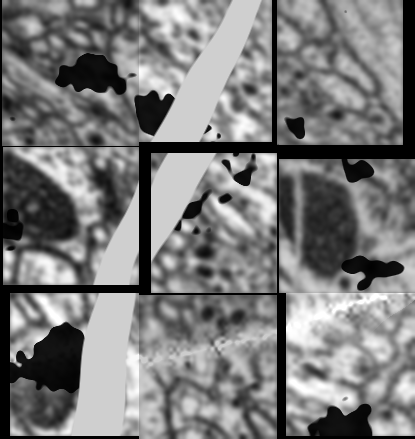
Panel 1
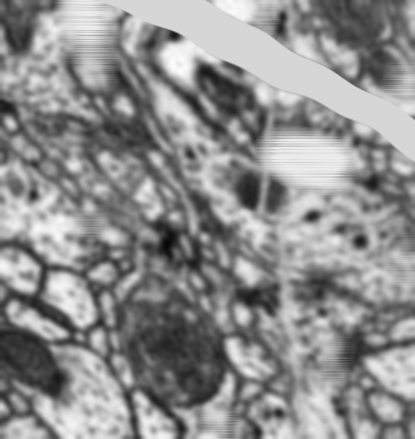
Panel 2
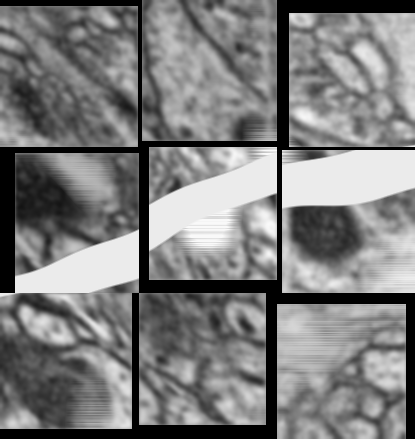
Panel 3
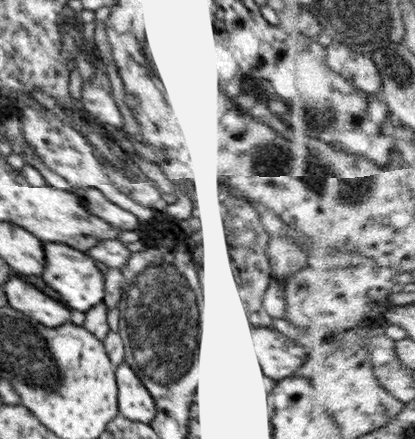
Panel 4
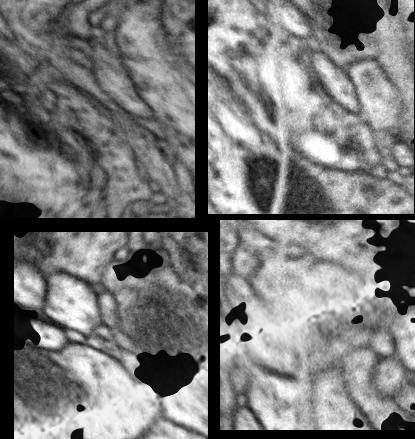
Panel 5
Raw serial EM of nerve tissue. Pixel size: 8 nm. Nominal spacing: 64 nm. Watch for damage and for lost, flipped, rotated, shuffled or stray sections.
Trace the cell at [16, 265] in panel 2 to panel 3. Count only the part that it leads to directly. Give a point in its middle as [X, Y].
[32, 244]

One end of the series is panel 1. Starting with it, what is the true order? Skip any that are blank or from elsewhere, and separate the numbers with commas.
1, 3, 5, 4, 2

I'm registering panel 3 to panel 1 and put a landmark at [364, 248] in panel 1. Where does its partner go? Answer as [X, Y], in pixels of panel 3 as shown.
[377, 247]

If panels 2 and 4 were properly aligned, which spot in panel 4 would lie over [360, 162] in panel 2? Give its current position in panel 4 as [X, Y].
[408, 152]

